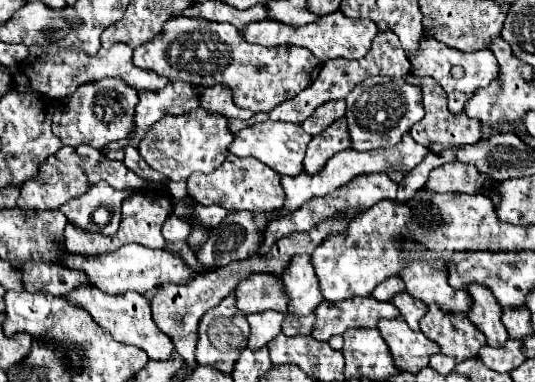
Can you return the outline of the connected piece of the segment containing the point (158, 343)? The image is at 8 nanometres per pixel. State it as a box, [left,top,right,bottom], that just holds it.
[67,288,175,360]

